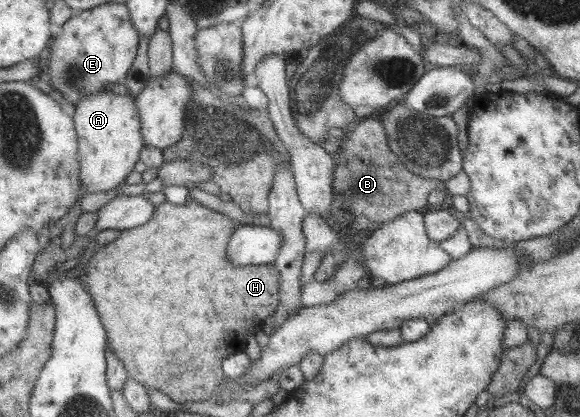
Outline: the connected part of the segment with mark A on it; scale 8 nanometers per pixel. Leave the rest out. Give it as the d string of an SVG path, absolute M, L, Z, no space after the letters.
M103 88L101 93L79 99L71 116L77 137L80 185L85 187L85 192L109 191L124 182L129 172L134 170L139 151L144 146L135 96L129 91L126 95L125 91L114 93Z

